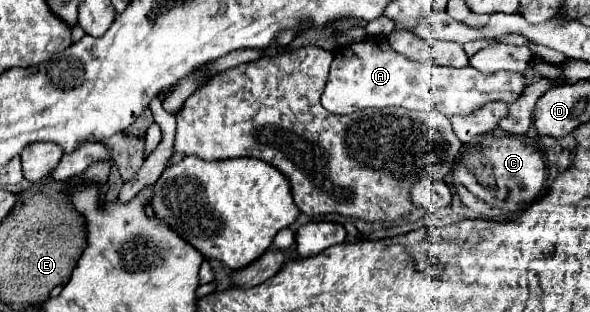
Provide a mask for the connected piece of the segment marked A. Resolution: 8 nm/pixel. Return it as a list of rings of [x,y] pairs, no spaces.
[[[365,38],[335,52],[329,82],[321,96],[321,104],[331,114],[353,114],[363,108],[387,108],[401,106],[407,110],[441,112],[447,118],[455,114],[471,114],[485,102],[501,100],[505,104],[515,102],[527,86],[523,74],[495,72],[483,74],[475,68],[443,68],[415,64],[413,60],[399,56],[385,38]]]

